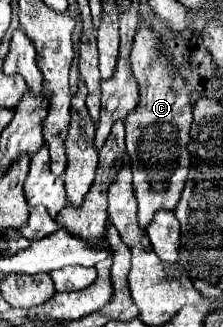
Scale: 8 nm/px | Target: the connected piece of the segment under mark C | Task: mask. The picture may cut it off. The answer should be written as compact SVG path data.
M141 23L139 31L135 35L131 57L129 57L131 71L139 83L139 103L125 119L125 131L127 131L125 143L127 143L129 161L131 161L131 171L133 171L133 193L135 193L137 205L139 205L137 219L139 219L141 229L151 225L151 219L157 211L175 211L175 205L181 199L181 193L183 193L183 187L187 181L187 173L191 167L191 153L187 149L189 139L191 139L189 129L193 123L191 101L185 91L185 81L183 81L181 73L167 63L167 59L157 51L157 45L159 45L159 33L153 29L153 25Z

